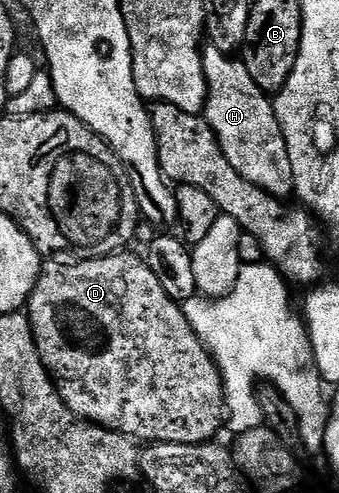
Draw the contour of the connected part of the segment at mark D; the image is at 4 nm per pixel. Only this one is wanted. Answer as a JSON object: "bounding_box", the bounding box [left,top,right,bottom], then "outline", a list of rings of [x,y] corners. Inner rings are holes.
{"bounding_box":[24,252,226,446],"outline":[[[119,252],[109,254],[103,258],[79,257],[78,262],[58,262],[62,260],[43,261],[42,271],[30,294],[30,300],[26,303],[24,310],[32,324],[34,339],[38,345],[40,356],[44,360],[46,369],[50,371],[64,404],[87,422],[95,422],[97,426],[103,426],[109,430],[115,430],[121,434],[137,440],[142,444],[169,444],[171,446],[200,446],[209,443],[218,434],[218,429],[223,429],[226,420],[226,389],[222,383],[222,373],[218,365],[214,363],[210,349],[196,336],[192,324],[188,324],[186,311],[179,303],[170,299],[168,292],[160,288],[160,280],[156,280],[156,272],[147,264],[145,257],[138,258],[131,252]]]}

